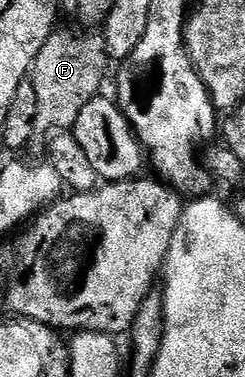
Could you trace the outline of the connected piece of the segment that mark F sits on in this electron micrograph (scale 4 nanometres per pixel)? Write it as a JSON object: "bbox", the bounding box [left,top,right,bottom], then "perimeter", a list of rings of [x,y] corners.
{"bbox":[29,28,107,132],"perimeter":[[[57,28],[45,40],[37,60],[31,67],[29,80],[34,83],[37,92],[36,131],[51,130],[61,132],[74,127],[81,108],[89,104],[100,93],[103,77],[107,74],[107,41],[102,33],[91,30],[63,30]]]}

